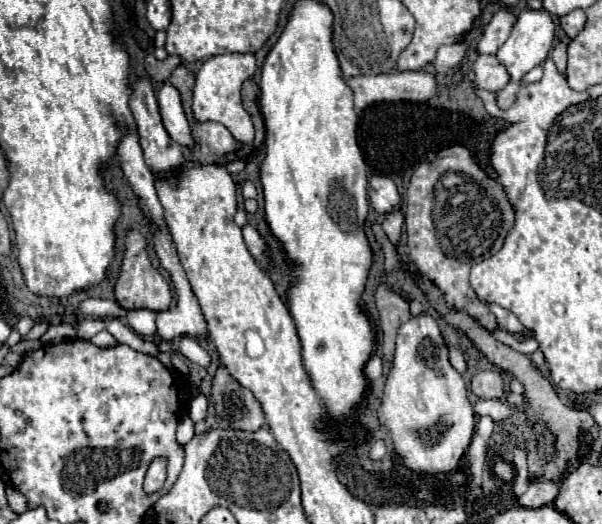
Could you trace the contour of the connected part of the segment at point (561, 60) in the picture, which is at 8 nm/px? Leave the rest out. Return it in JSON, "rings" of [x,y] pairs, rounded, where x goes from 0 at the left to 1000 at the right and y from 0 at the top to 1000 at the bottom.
{"rings":[[[927,76],[924,84],[920,84],[920,92],[917,92],[917,99],[914,99],[914,111],[920,115],[920,122],[924,122],[924,130],[930,134],[930,141],[937,141],[937,134],[940,134],[940,84],[934,80],[934,76]]]}

